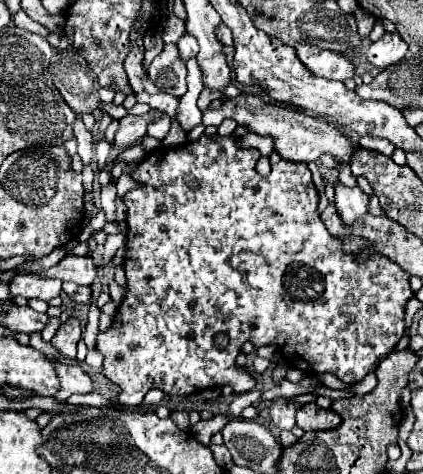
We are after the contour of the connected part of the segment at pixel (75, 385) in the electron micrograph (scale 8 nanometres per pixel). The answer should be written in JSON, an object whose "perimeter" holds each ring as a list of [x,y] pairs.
{"perimeter":[[[50,360],[56,368],[56,374],[62,382],[62,388],[56,396],[58,402],[64,402],[68,396],[76,394],[76,392],[90,392],[92,390],[92,382],[90,382],[90,376],[82,370],[80,364],[64,364],[64,362],[58,362],[58,360]]]}

